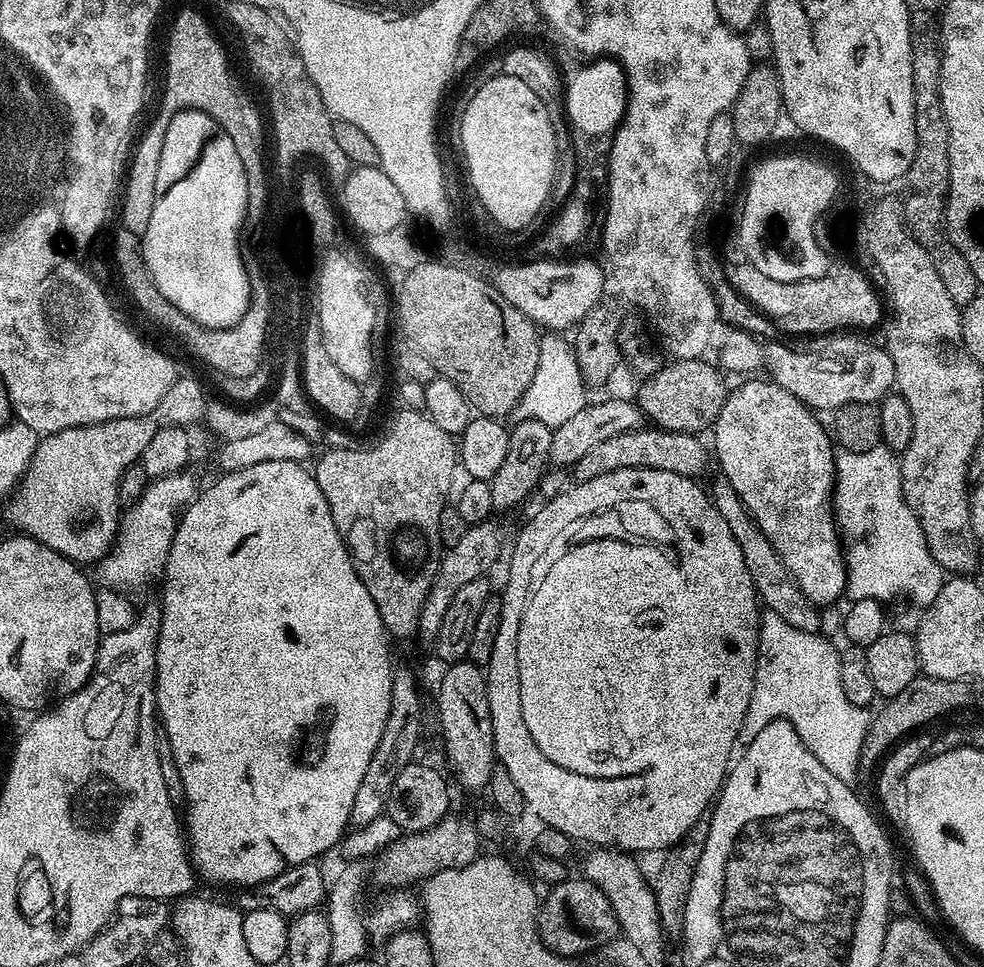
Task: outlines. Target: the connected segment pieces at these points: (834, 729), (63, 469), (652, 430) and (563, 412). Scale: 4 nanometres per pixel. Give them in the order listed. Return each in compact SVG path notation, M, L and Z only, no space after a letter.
M769 610L759 613L759 659L756 661L756 677L754 690L750 694L750 706L744 715L740 727L739 743L746 746L758 738L758 730L775 720L788 720L794 726L798 738L834 774L834 778L845 782L857 779L859 758L863 750L863 742L867 736L870 716L861 705L850 702L846 698L846 690L842 690L842 670L840 669L841 649L835 648L820 632L806 633L795 629L789 622L783 621L778 614Z
M182 376L182 384L172 385L150 414L87 424L43 437L37 443L34 454L28 459L28 469L24 471L23 478L7 501L7 504L9 503L8 520L16 527L13 529L17 533L34 537L38 542L50 546L50 550L62 554L68 560L73 560L81 566L89 566L88 564L92 563L95 565L103 560L116 543L122 519L118 482L124 470L141 459L156 432L162 427L190 428L194 426L194 418L202 410L202 398L198 390L199 382L200 380L195 377Z
M641 426L631 428L629 432L614 434L614 438L605 438L594 446L594 450L589 450L582 454L582 458L574 466L574 476L577 481L598 478L598 474L610 474L610 470L622 470L623 468L653 468L654 470L670 470L674 474L682 474L693 478L700 478L700 475L708 468L710 464L710 452L704 449L704 444L699 435L691 432L667 432L664 428L655 426Z
M550 332L541 337L538 368L531 378L530 386L515 406L512 413L515 421L540 421L553 429L571 419L572 415L578 414L588 403L585 392L587 389L577 364L575 347L569 339L567 341L562 336L565 335Z

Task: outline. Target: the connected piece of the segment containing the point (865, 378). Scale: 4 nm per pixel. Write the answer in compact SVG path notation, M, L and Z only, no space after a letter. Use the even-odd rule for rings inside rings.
M836 334L831 337L832 348L816 348L813 352L799 352L796 348L787 348L784 342L772 342L766 348L766 372L773 384L790 390L813 410L829 408L835 410L847 404L876 404L893 391L896 382L894 362L887 347L871 348L864 340L855 340L852 334Z

